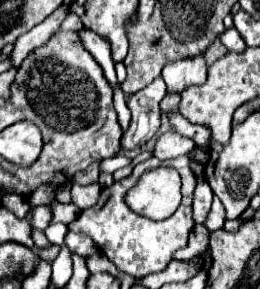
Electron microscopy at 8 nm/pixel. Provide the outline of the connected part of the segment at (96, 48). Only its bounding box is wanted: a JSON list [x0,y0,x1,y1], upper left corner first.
[78,29,116,85]

